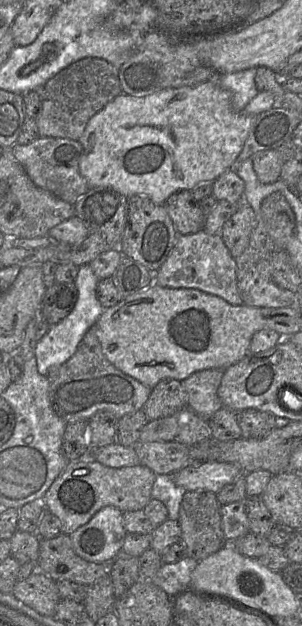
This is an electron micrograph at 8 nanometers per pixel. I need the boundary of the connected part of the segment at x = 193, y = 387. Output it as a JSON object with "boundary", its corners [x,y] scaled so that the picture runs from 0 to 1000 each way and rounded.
{"boundary":[[[679,589],[599,609],[619,626],[619,649],[679,669],[738,650],[722,633],[735,601],[738,589]]]}

